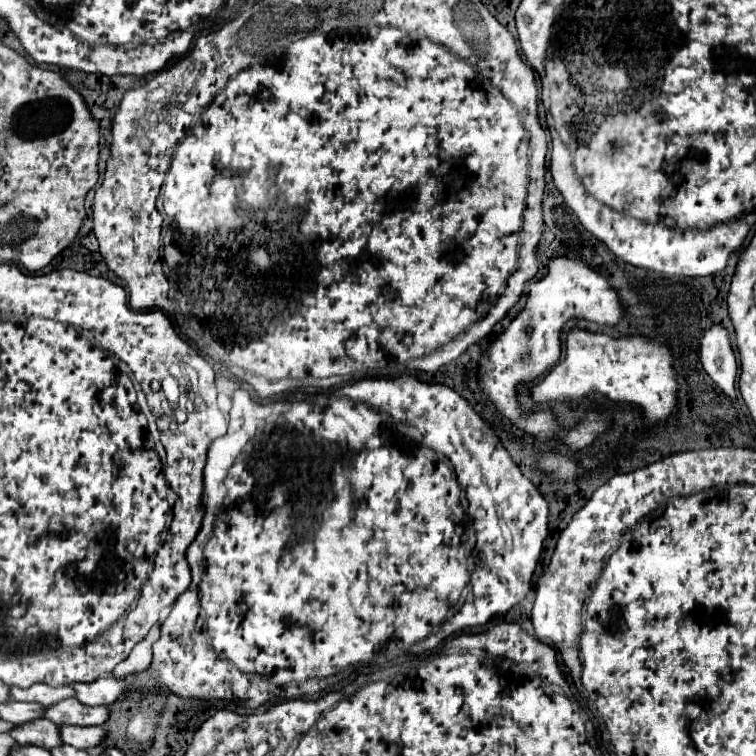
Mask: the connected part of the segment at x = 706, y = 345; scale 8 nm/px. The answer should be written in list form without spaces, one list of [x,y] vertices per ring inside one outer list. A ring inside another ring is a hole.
[[[714,323],[700,341],[700,361],[704,371],[712,377],[712,381],[728,393],[732,399],[734,393],[734,379],[736,379],[736,355],[730,345],[728,331],[722,323]]]

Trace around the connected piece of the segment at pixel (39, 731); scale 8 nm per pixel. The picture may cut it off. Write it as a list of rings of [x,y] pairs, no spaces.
[[[36,719],[24,725],[16,725],[10,735],[20,745],[38,745],[44,749],[62,745],[62,741],[58,739],[58,725],[52,725],[48,719]]]

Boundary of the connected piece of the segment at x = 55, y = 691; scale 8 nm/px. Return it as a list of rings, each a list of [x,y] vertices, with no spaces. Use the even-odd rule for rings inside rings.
[[[34,683],[28,689],[20,689],[20,687],[10,687],[10,697],[14,701],[32,701],[32,703],[42,703],[42,705],[50,705],[50,703],[58,703],[66,697],[72,697],[74,689],[70,685],[64,687],[50,687],[46,683]]]

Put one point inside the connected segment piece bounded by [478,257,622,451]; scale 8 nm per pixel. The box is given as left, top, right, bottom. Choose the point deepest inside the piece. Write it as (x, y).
(531, 344)

